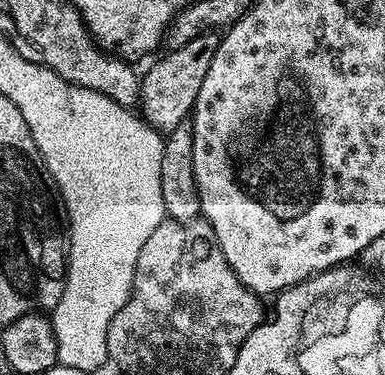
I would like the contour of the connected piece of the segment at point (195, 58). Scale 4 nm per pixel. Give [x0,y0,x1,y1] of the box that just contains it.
[140,32,219,134]

